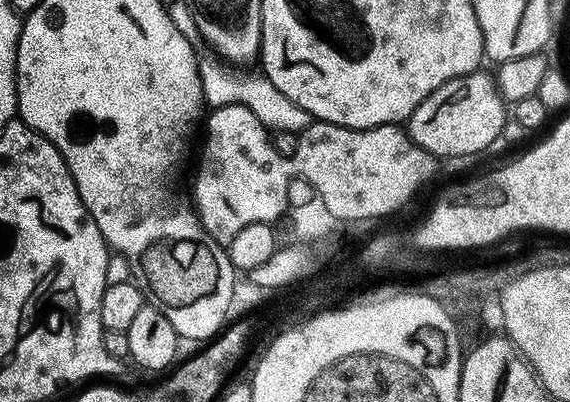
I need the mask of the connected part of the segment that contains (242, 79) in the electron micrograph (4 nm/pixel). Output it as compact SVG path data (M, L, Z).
M207 53L207 56L202 56L199 59L199 76L203 82L204 100L212 108L224 107L226 103L245 105L251 110L253 117L257 117L257 121L261 121L261 125L271 133L276 133L275 131L301 133L311 126L313 120L310 113L301 109L297 101L289 101L289 97L285 97L285 93L281 93L281 89L277 89L277 85L273 85L273 81L269 81L266 75L262 73L250 75L247 71L250 70L229 69L228 64L214 54Z

